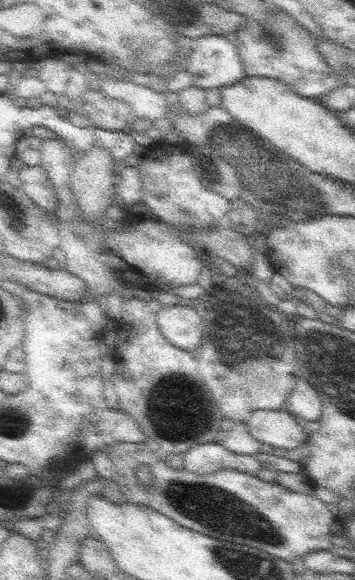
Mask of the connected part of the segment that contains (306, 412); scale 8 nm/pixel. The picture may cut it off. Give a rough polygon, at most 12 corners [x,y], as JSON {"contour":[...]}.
{"contour":[[300,374],[288,398],[296,418],[316,426],[322,402]]}

